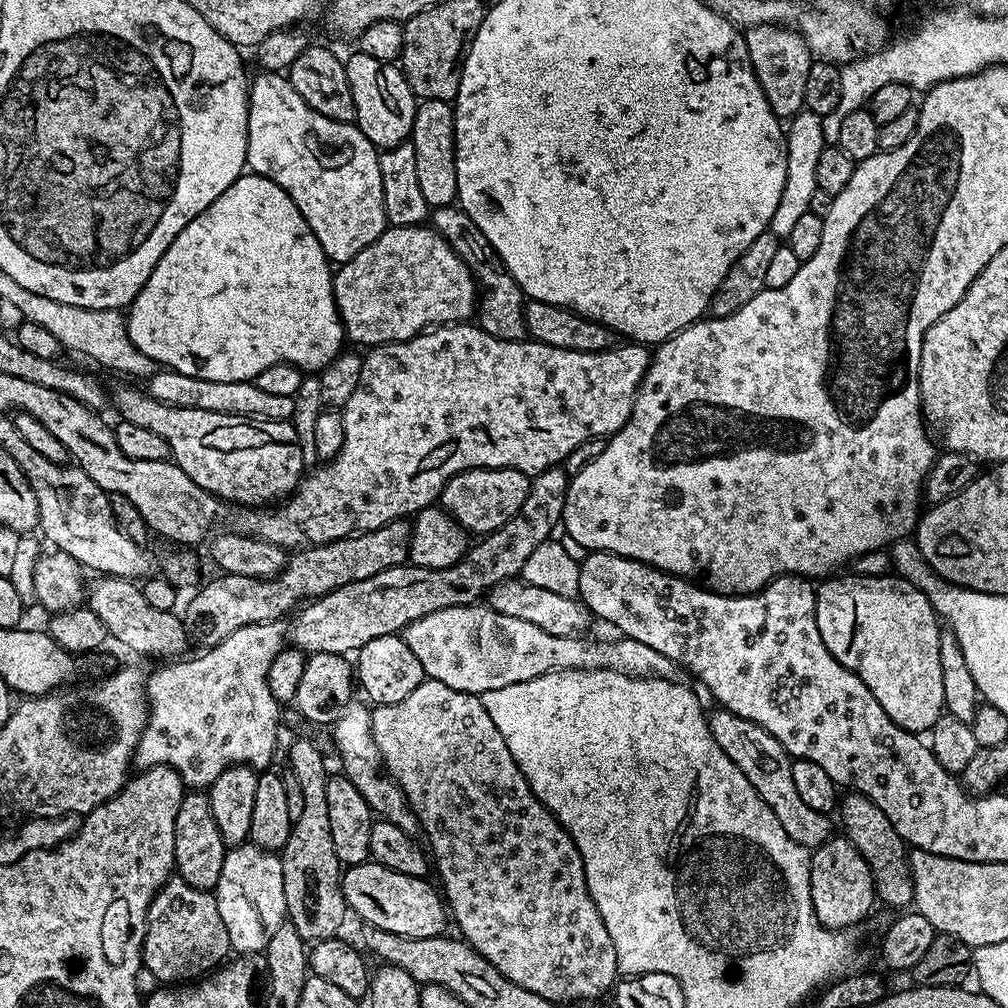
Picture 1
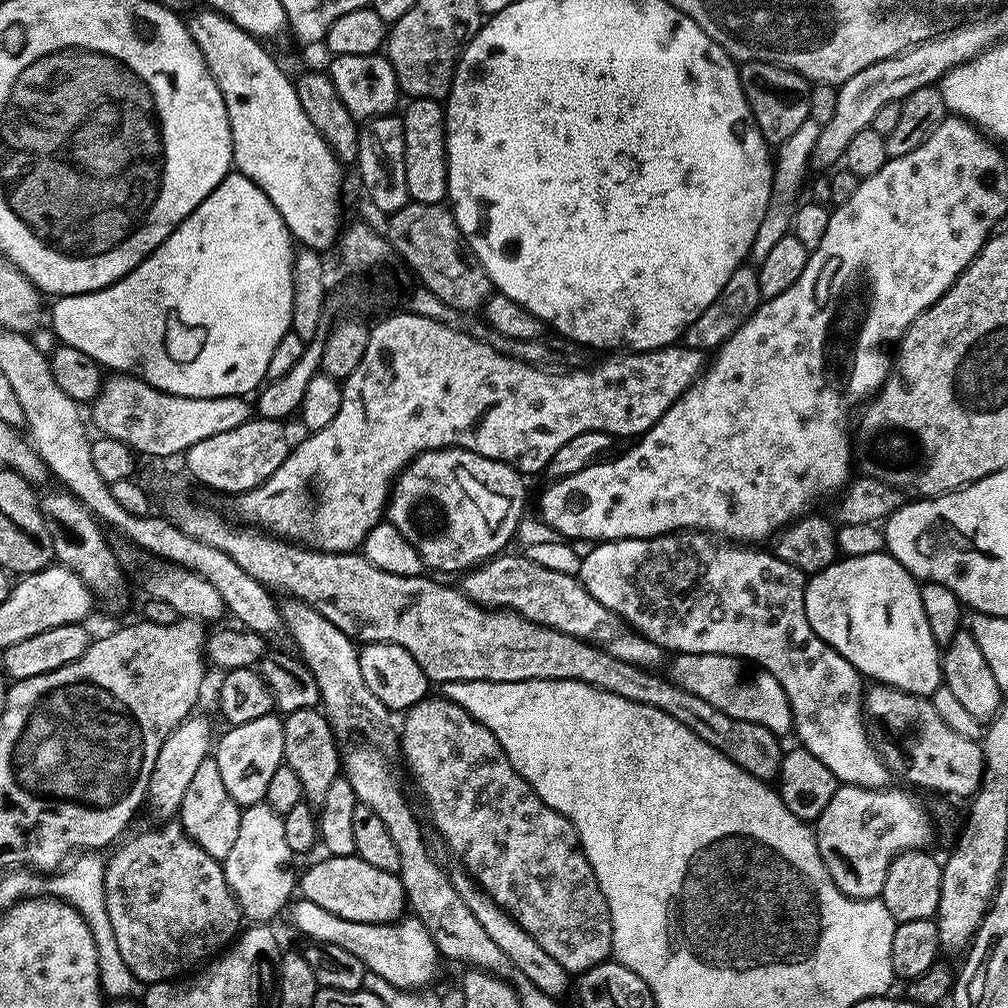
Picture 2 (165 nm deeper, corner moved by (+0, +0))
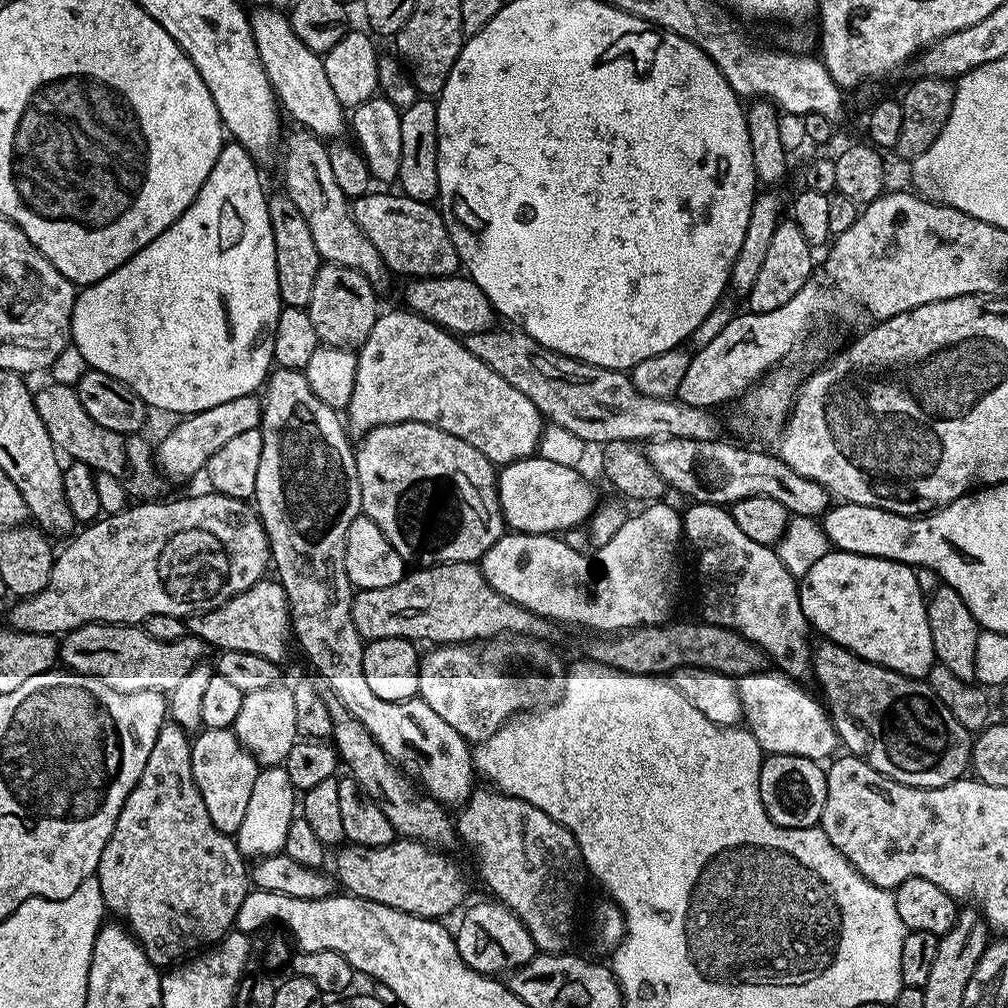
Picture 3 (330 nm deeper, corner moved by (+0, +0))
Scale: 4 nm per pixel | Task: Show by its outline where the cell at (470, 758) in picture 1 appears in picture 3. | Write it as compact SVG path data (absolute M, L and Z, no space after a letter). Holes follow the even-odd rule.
M492 786L477 787L468 800L459 809L460 817L454 823L461 841L472 847L476 860L480 863L480 872L493 892L495 899L511 910L526 926L530 938L537 949L544 954L564 954L572 944L572 935L576 932L576 907L580 904L580 891L584 888L586 869L578 842L566 826L562 826L550 814L538 810L522 798L507 796L505 792Z

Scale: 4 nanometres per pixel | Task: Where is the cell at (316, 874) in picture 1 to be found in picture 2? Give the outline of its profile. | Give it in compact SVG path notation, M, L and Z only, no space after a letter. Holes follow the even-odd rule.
M319 707L306 710L294 710L283 717L284 721L284 763L298 774L302 782L304 800L312 806L326 802L326 793L334 778L342 774L342 748L339 748L338 737L332 723Z

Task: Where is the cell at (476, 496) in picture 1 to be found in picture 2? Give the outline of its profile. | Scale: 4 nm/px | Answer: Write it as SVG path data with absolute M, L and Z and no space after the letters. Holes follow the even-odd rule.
M465 448L422 452L406 465L395 481L394 495L386 509L386 520L399 530L410 546L414 546L414 550L418 550L425 569L433 573L463 573L507 549L504 547L511 542L520 524L520 515L524 512L524 484L520 480L523 480L521 473L509 464L479 456Z

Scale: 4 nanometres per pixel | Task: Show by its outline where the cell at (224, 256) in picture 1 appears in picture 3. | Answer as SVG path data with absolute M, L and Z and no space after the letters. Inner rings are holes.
M225 143L192 205L170 227L162 230L162 234L158 234L154 242L142 246L142 250L138 250L110 274L106 274L106 278L79 289L72 311L71 343L82 350L82 358L86 358L89 368L96 368L102 374L110 374L110 378L118 378L118 382L130 386L130 390L134 390L134 394L138 394L138 398L142 398L149 409L156 411L157 408L160 412L180 412L179 414L210 410L210 406L222 406L222 402L230 402L233 398L253 395L273 371L274 330L278 330L282 303L275 265L274 235L270 216L267 214L269 197L264 194L264 188L260 185L260 172L256 169L256 164L257 161L242 145Z

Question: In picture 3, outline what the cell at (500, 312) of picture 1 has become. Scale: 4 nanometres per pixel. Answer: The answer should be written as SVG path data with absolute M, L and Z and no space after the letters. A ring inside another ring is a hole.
M377 190L369 191L367 196L358 196L351 201L352 217L354 218L354 222L358 222L362 234L366 234L366 238L370 238L370 243L374 246L374 250L378 250L378 254L382 254L382 262L388 268L389 273L396 274L396 272L401 272L401 274L404 275L404 278L419 278L421 276L454 276L461 271L462 265L460 263L460 255L454 246L454 242L450 238L448 228L444 224L444 215L441 214L439 207L433 206L432 204L423 204L422 202L418 202L414 198L410 198L403 194L391 196L391 194L388 193L391 191L388 190L380 190L384 192L376 191Z

